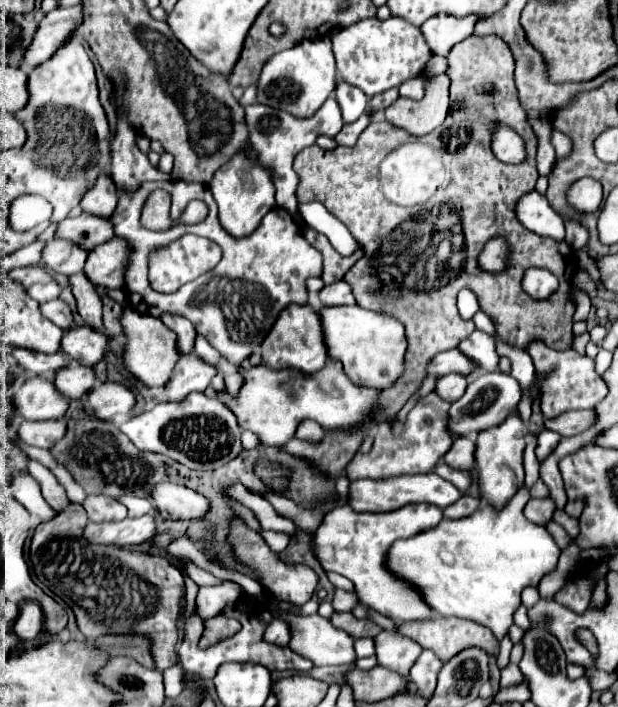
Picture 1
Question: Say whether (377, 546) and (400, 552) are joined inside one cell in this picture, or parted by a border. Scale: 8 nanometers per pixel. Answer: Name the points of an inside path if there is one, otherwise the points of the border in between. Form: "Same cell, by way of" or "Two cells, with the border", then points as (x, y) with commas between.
Two cells, with the border (415, 589), (396, 575), (393, 575), (386, 568), (386, 556), (395, 541), (408, 539), (431, 527)

